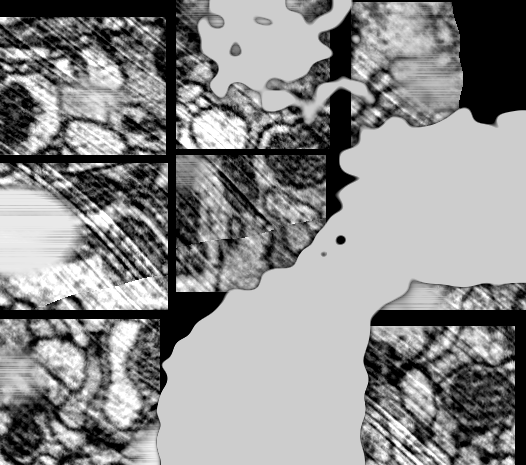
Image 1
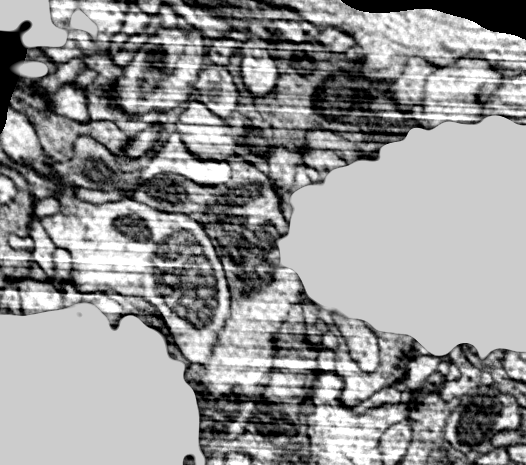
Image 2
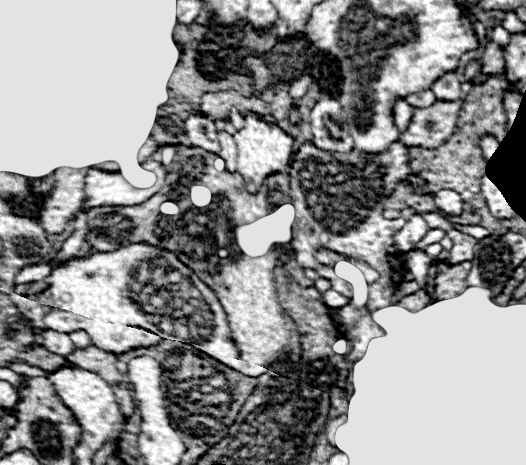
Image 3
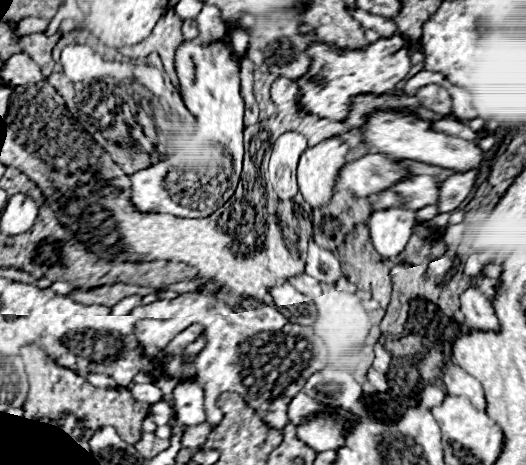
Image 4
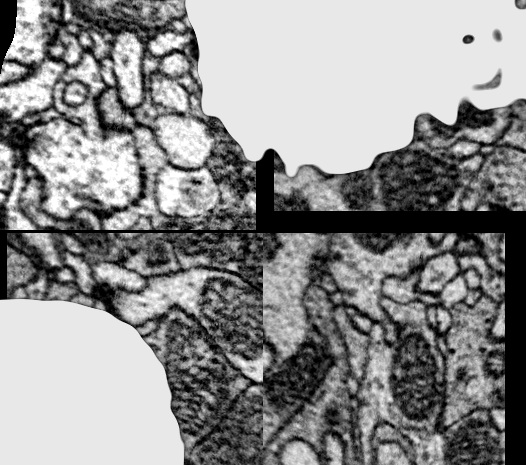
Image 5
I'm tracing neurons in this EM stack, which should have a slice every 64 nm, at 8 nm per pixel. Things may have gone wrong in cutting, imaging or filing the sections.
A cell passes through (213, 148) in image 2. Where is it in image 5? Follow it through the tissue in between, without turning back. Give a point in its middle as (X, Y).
(186, 141)

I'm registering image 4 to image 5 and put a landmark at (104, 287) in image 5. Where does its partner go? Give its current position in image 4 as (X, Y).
(222, 44)

